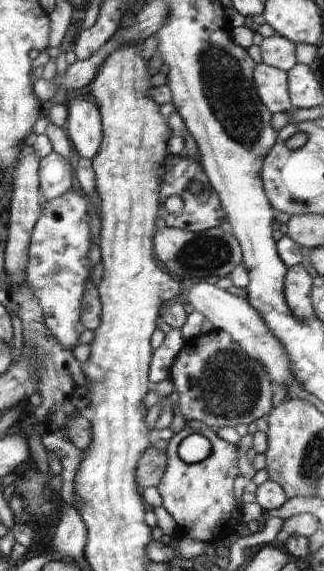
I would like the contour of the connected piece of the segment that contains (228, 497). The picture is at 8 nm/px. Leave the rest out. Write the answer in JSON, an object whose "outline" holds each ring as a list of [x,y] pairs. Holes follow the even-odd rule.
{"outline":[[[187,421],[186,427],[172,437],[168,449],[166,449],[166,469],[164,469],[164,475],[162,475],[162,479],[160,479],[157,487],[162,497],[162,506],[172,517],[180,533],[190,534],[202,541],[214,541],[221,536],[221,532],[224,529],[226,531],[234,529],[234,533],[239,532],[238,528],[243,523],[243,518],[240,506],[237,505],[234,497],[234,482],[240,474],[237,453],[237,445],[226,443],[208,425],[204,425],[200,421]],[[192,434],[199,434],[206,437],[210,441],[211,449],[210,455],[204,461],[188,464],[180,460],[177,452],[180,443],[188,435]]]}

